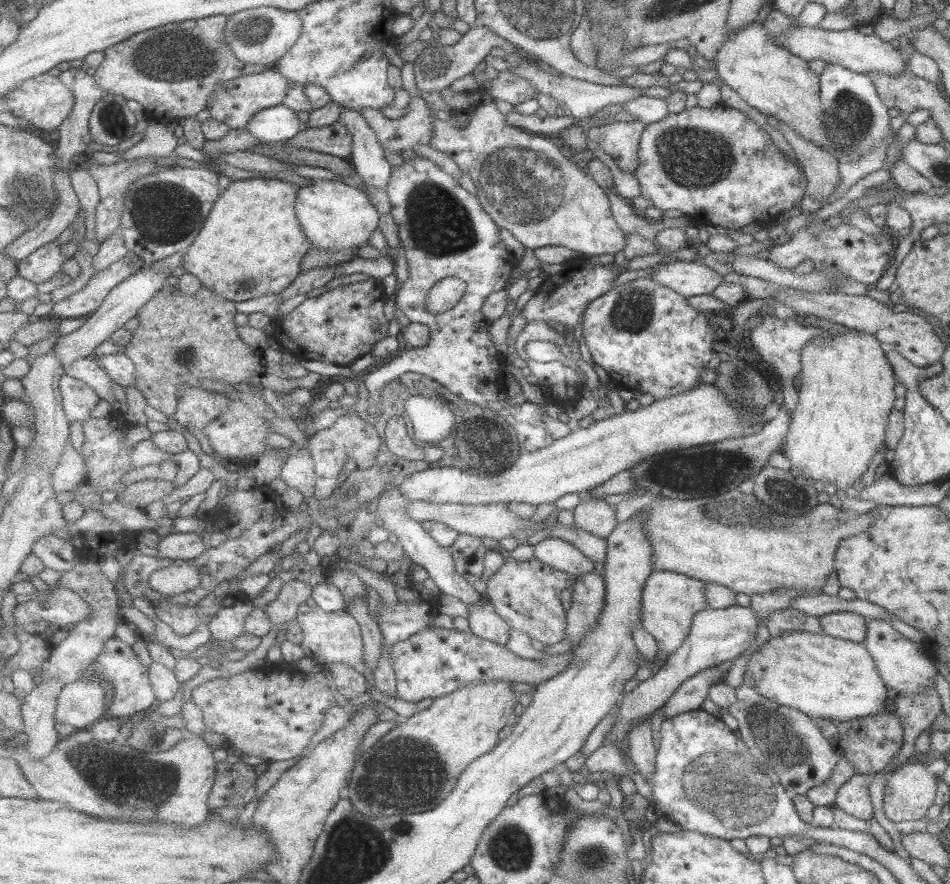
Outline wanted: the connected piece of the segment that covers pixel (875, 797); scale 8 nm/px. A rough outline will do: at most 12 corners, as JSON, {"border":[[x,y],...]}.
{"border":[[893,769],[876,773],[867,786],[872,817],[891,838],[894,852],[908,862],[900,833],[882,810],[883,787]]}

